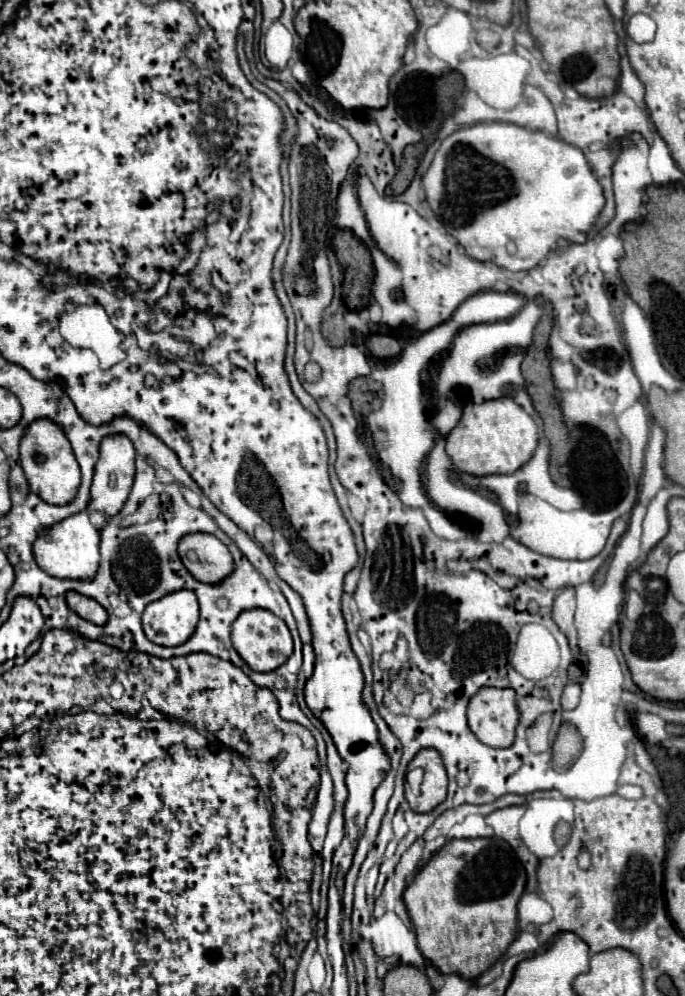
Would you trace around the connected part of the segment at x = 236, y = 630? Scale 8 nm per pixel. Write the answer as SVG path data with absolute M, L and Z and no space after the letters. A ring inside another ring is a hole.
M246 610L242 612L236 622L232 624L232 644L234 650L242 656L242 660L254 670L254 672L272 672L278 666L282 666L290 654L292 654L292 636L288 626L282 618L274 616L268 610Z

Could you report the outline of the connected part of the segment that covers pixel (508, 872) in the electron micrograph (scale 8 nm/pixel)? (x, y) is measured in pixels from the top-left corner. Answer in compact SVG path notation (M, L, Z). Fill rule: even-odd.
M470 838L470 840L448 840L436 854L432 854L432 858L414 874L412 882L406 886L402 898L404 898L404 904L406 904L406 910L410 914L410 922L414 926L414 932L418 936L418 948L420 952L424 954L424 958L428 958L440 972L444 974L460 974L464 978L478 978L482 972L486 972L496 960L500 960L500 956L508 950L508 946L514 942L516 938L516 920L518 920L518 898L520 894L524 892L524 886L526 886L526 872L524 872L524 866L520 864L520 870L518 870L518 856L516 852L500 838Z

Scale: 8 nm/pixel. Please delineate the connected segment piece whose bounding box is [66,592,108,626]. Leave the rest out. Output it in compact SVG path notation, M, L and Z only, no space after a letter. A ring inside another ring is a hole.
M68 592L66 594L66 602L70 606L72 612L76 612L80 618L96 624L96 626L104 626L108 620L108 612L92 598L76 594L76 592Z

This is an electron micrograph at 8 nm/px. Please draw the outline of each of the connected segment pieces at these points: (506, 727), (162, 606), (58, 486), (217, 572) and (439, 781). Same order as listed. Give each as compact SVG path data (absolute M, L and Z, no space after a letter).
M480 688L468 704L468 726L480 742L492 748L508 748L514 742L520 710L512 688Z
M192 590L172 592L146 606L142 614L144 634L158 646L180 646L196 630L198 602Z
M40 418L32 422L20 442L20 462L30 484L30 490L36 492L48 504L68 504L76 498L80 486L80 466L72 454L70 442L62 428L52 420Z
M188 534L178 550L182 564L198 582L222 582L234 570L230 550L212 534Z
M434 748L420 750L414 760L408 764L408 768L424 768L424 782L422 792L412 794L410 788L406 788L406 800L414 812L430 812L446 798L446 768L442 764L440 752Z

